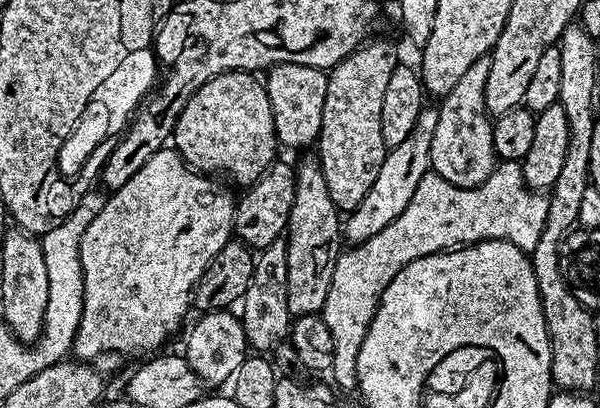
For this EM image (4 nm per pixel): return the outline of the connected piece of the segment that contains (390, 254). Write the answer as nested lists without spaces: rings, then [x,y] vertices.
[[[517,160],[498,162],[492,174],[471,189],[454,186],[434,171],[426,172],[420,178],[420,186],[416,186],[416,194],[412,194],[412,202],[404,206],[404,214],[388,222],[368,242],[347,247],[336,262],[336,270],[332,270],[332,286],[328,286],[328,298],[324,298],[320,315],[331,331],[335,347],[333,383],[346,392],[357,389],[356,358],[364,334],[368,334],[388,282],[408,262],[481,240],[507,240],[529,254],[540,242],[549,209],[550,196],[527,186]]]

